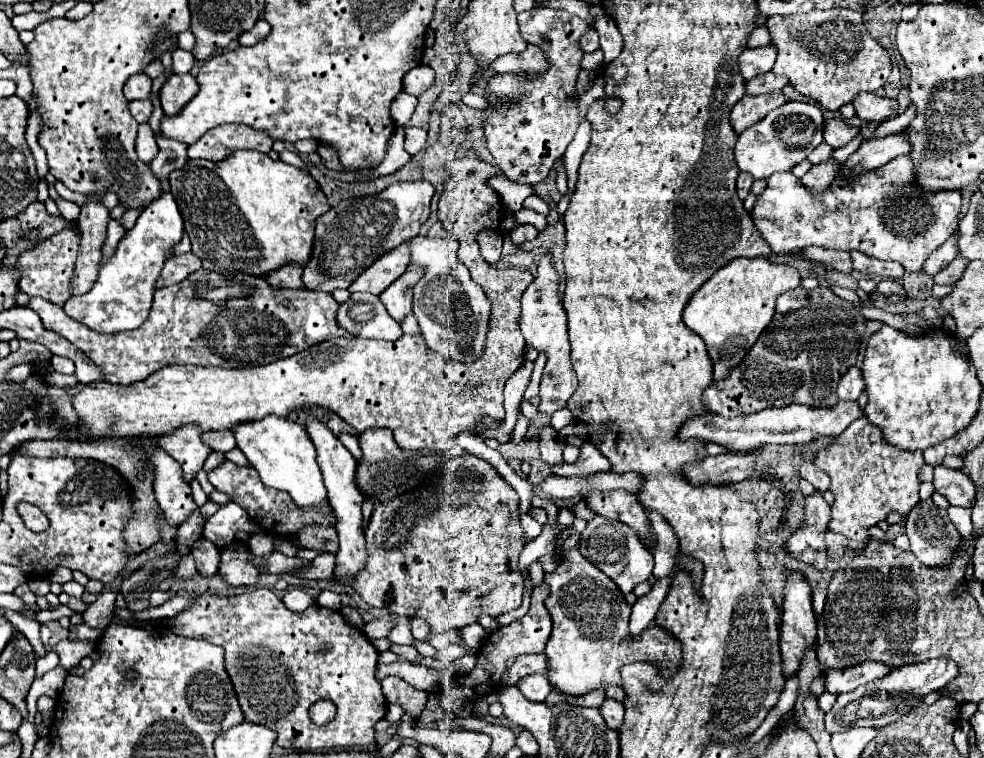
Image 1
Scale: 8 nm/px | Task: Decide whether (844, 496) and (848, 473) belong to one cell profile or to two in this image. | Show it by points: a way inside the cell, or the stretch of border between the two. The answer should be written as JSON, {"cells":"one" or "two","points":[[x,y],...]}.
{"cells":"one","points":[[846,485]]}

